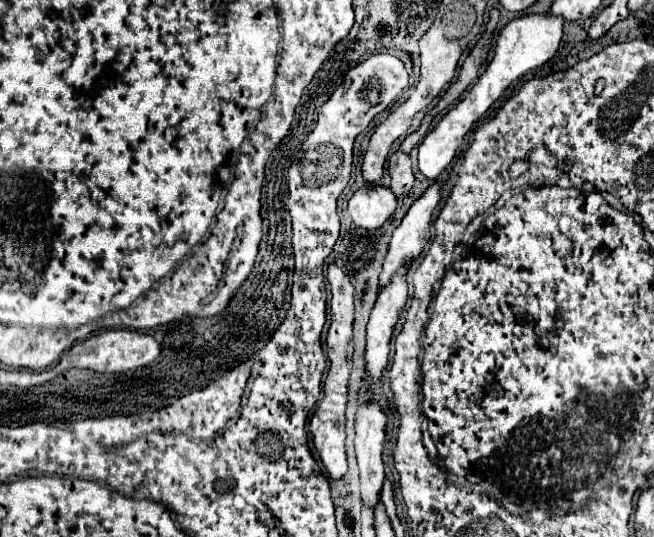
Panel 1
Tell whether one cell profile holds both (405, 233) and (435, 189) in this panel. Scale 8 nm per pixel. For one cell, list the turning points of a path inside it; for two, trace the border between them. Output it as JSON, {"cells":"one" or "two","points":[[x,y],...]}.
{"cells":"one","points":[[418,212]]}

